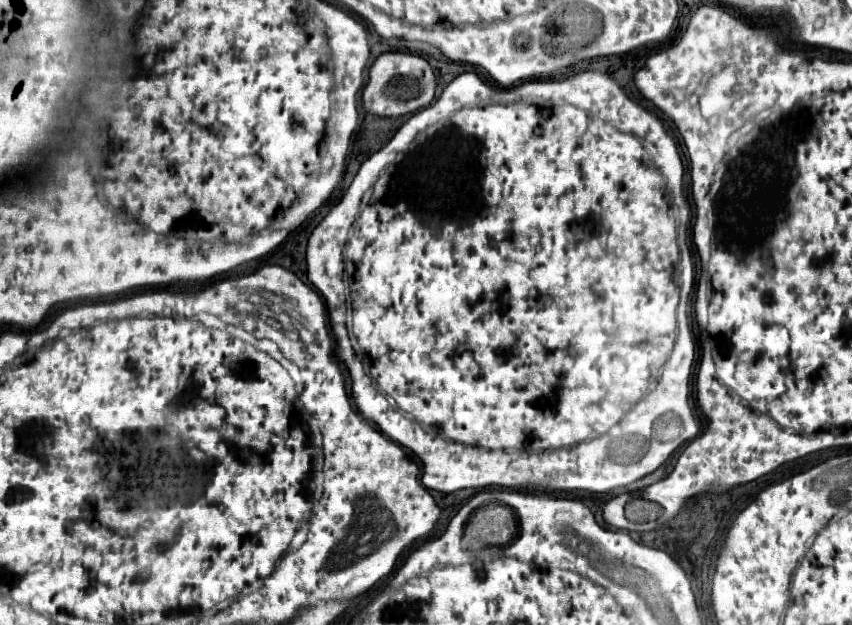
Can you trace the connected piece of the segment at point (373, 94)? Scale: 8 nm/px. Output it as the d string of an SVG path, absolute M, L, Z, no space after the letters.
M382 53L370 67L370 79L362 93L364 109L382 117L400 117L428 107L436 93L436 75L430 63L414 53Z

